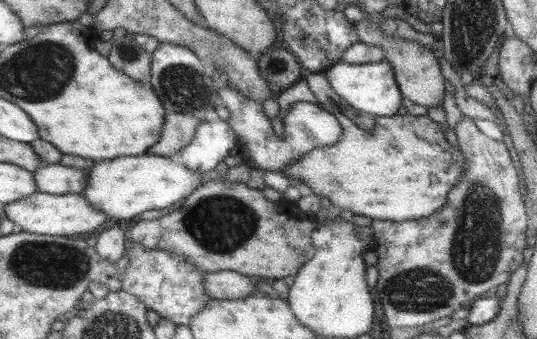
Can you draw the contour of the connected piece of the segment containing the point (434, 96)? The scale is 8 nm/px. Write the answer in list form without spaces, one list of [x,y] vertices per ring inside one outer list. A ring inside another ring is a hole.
[[[370,17],[358,21],[356,25],[358,32],[358,42],[368,44],[382,49],[387,61],[391,63],[396,75],[396,82],[404,98],[411,100],[417,105],[425,106],[428,110],[443,106],[446,98],[446,82],[445,75],[442,74],[439,59],[436,58],[431,48],[426,48],[418,44],[418,42],[408,42],[404,38],[394,38],[394,36],[386,36],[378,25],[378,22]]]

